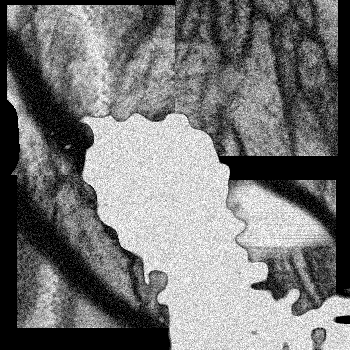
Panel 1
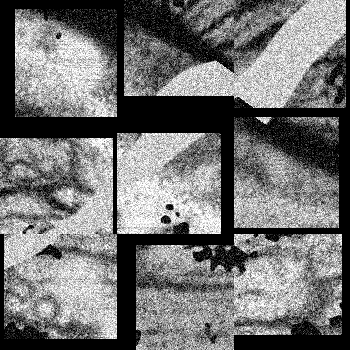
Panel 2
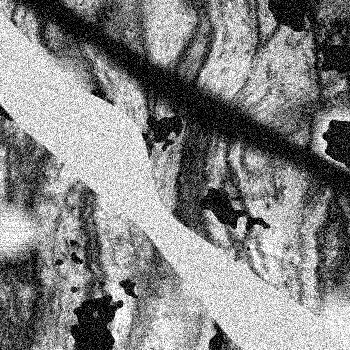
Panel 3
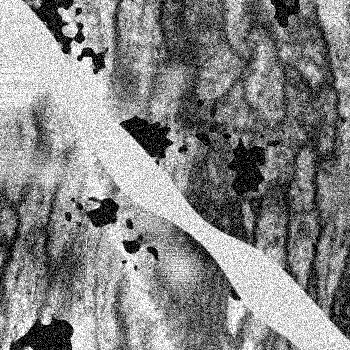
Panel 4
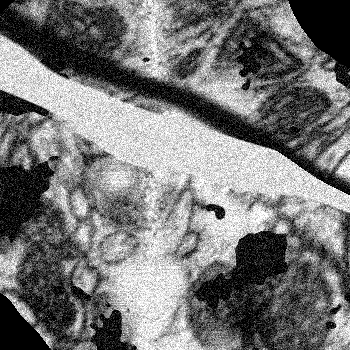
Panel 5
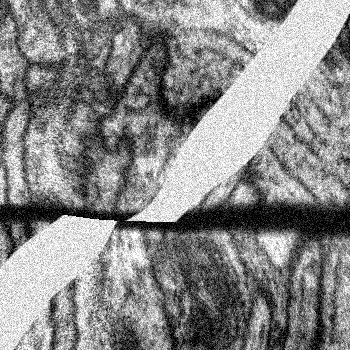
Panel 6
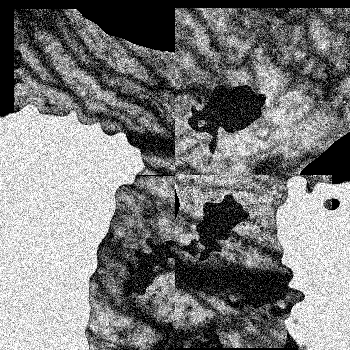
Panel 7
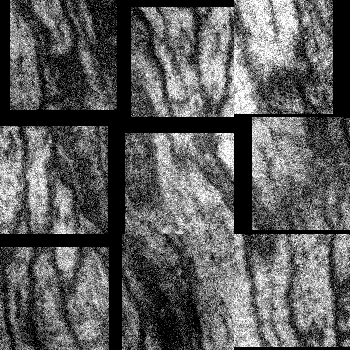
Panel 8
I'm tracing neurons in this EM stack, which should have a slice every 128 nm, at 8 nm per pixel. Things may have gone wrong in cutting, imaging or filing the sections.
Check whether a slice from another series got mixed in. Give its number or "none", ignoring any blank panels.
5

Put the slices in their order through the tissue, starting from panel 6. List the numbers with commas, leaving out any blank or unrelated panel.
6, 7, 4, 1, 8, 2, 3

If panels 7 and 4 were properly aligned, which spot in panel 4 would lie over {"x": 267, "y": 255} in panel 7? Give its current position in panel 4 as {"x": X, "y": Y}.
{"x": 93, "y": 308}

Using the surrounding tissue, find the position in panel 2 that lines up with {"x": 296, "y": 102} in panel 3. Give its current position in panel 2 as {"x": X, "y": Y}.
{"x": 249, "y": 286}

